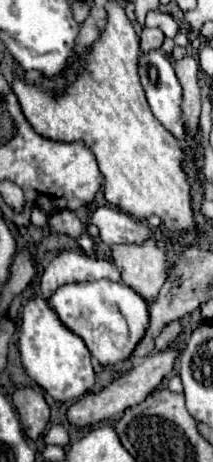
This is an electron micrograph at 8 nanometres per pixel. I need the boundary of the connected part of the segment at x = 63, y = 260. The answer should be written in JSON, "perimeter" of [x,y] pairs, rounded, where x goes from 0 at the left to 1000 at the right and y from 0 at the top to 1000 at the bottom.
{"perimeter":[[[286,545],[202,589],[192,597],[192,632],[202,645],[230,649],[277,619],[418,610],[418,606],[568,606],[568,589],[521,563],[446,558],[371,545]]]}

